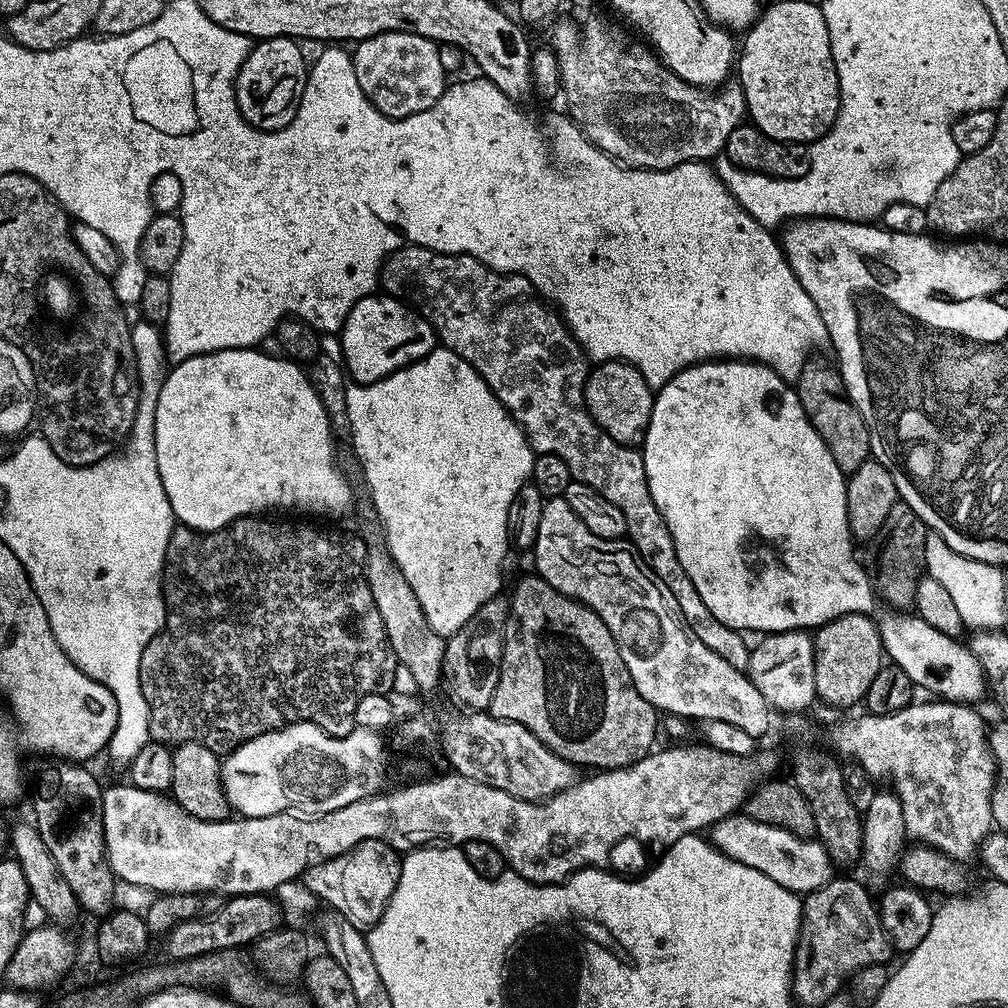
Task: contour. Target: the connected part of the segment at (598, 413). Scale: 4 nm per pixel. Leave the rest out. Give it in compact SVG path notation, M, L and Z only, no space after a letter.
M606 360L597 363L589 371L584 387L584 401L594 422L614 442L629 446L640 446L650 426L650 414L654 390L642 378L642 374L632 364L624 360Z

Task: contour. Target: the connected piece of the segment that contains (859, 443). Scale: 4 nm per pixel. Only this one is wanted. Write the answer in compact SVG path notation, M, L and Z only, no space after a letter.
M805 359L800 377L794 381L794 387L802 402L802 410L806 410L806 414L810 418L814 430L818 430L822 442L826 442L834 462L838 462L838 466L843 472L851 474L872 455L870 434L862 414L845 395L844 379L840 377L839 367L831 359L829 360Z

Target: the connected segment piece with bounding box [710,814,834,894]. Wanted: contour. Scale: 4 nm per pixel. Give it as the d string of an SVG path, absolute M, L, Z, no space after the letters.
M733 814L713 824L710 840L719 852L766 874L766 878L774 878L778 886L797 894L818 890L834 876L834 861L819 839L795 836L778 826L751 820L747 814Z

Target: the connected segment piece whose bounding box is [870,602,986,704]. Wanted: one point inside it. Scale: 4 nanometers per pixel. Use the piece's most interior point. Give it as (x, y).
(934, 661)

